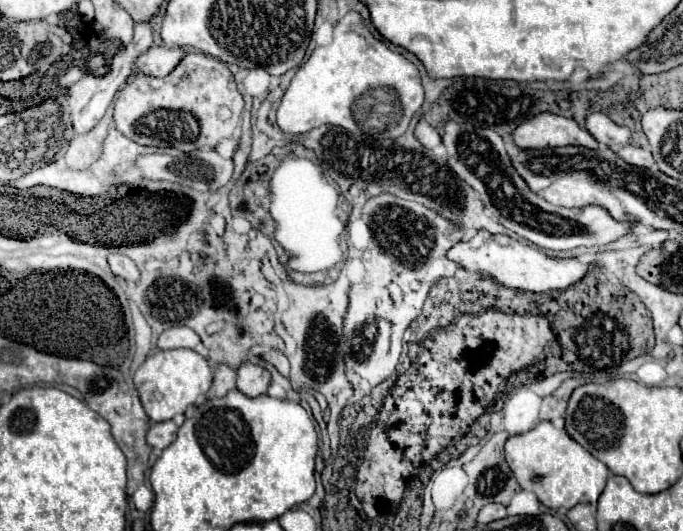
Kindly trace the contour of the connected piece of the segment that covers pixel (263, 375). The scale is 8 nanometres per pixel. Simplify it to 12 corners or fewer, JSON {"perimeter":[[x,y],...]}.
{"perimeter":[[254,363],[238,367],[238,389],[264,395],[270,373]]}

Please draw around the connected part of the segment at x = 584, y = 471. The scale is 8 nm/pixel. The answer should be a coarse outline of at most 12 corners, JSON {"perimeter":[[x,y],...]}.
{"perimeter":[[564,429],[510,437],[520,487],[550,509],[596,503],[610,475]]}

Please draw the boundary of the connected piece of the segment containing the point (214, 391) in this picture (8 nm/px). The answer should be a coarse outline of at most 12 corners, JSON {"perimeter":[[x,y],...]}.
{"perimeter":[[218,365],[206,397],[224,397],[236,389],[236,371]]}

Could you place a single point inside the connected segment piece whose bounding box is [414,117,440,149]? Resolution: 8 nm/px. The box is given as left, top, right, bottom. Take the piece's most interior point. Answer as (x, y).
(428, 136)

